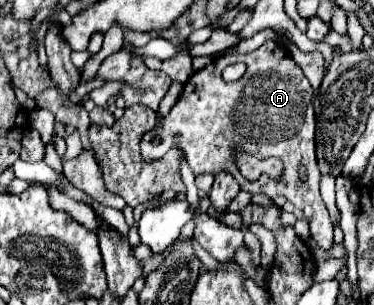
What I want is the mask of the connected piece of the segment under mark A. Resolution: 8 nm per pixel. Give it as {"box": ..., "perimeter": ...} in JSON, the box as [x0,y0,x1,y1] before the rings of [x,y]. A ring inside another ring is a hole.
{"box":[141,41,333,251],"perimeter":[[[267,41],[251,53],[229,53],[225,57],[213,59],[201,71],[195,71],[185,83],[181,99],[169,111],[161,129],[149,131],[141,141],[143,159],[157,159],[165,155],[171,147],[181,147],[189,157],[189,167],[195,175],[199,173],[221,173],[227,171],[237,179],[243,191],[251,195],[267,195],[275,199],[279,195],[287,197],[297,209],[305,213],[311,227],[311,237],[323,251],[333,245],[333,225],[329,213],[319,195],[321,175],[315,161],[315,113],[313,113],[313,89],[303,75],[301,67],[291,59],[287,47],[281,41]],[[231,63],[245,63],[245,75],[235,83],[225,83],[221,79],[223,67]],[[229,143],[239,143],[247,153],[257,159],[279,157],[285,165],[285,175],[281,183],[275,183],[269,175],[261,175],[259,181],[247,181],[233,163],[229,153]],[[303,163],[307,167],[307,181],[301,183],[297,167]]]}

